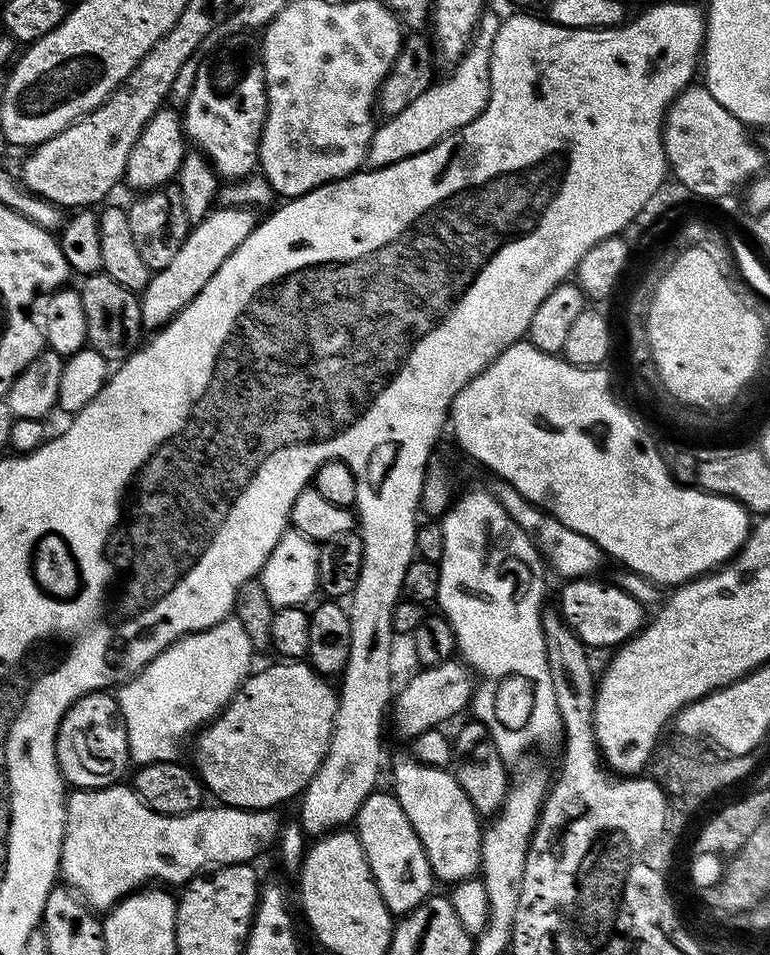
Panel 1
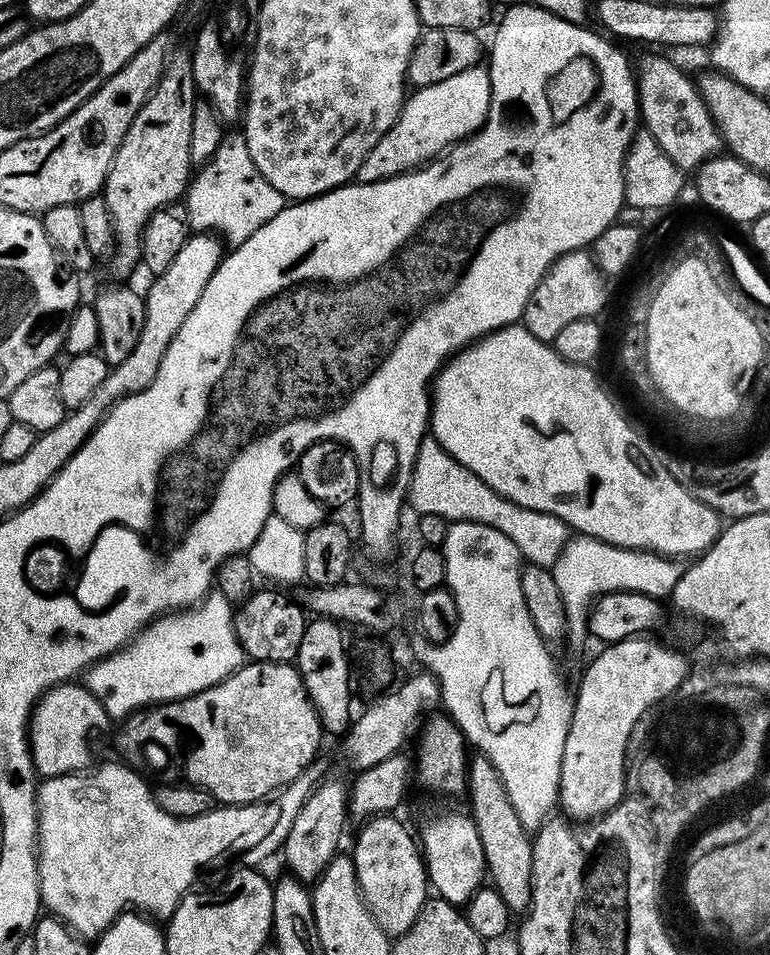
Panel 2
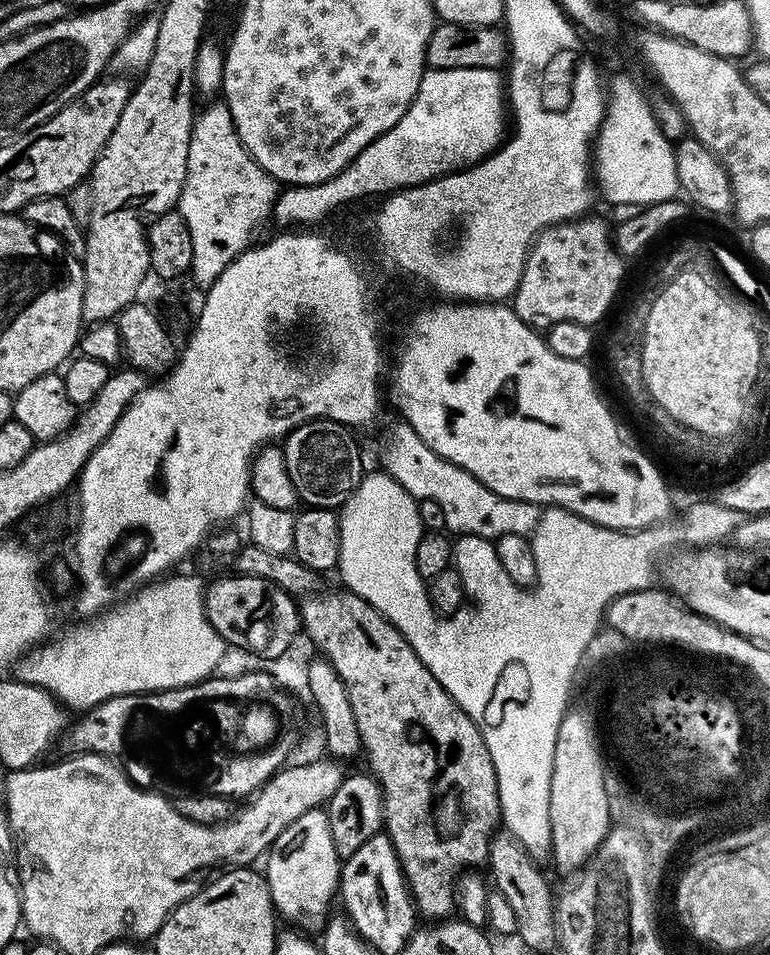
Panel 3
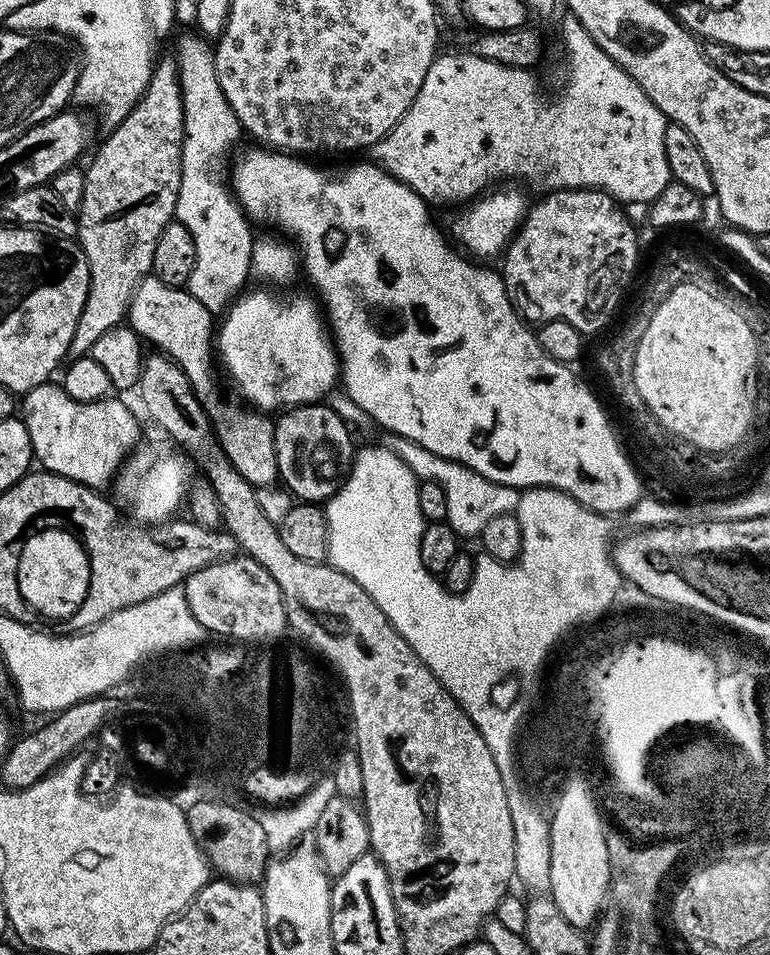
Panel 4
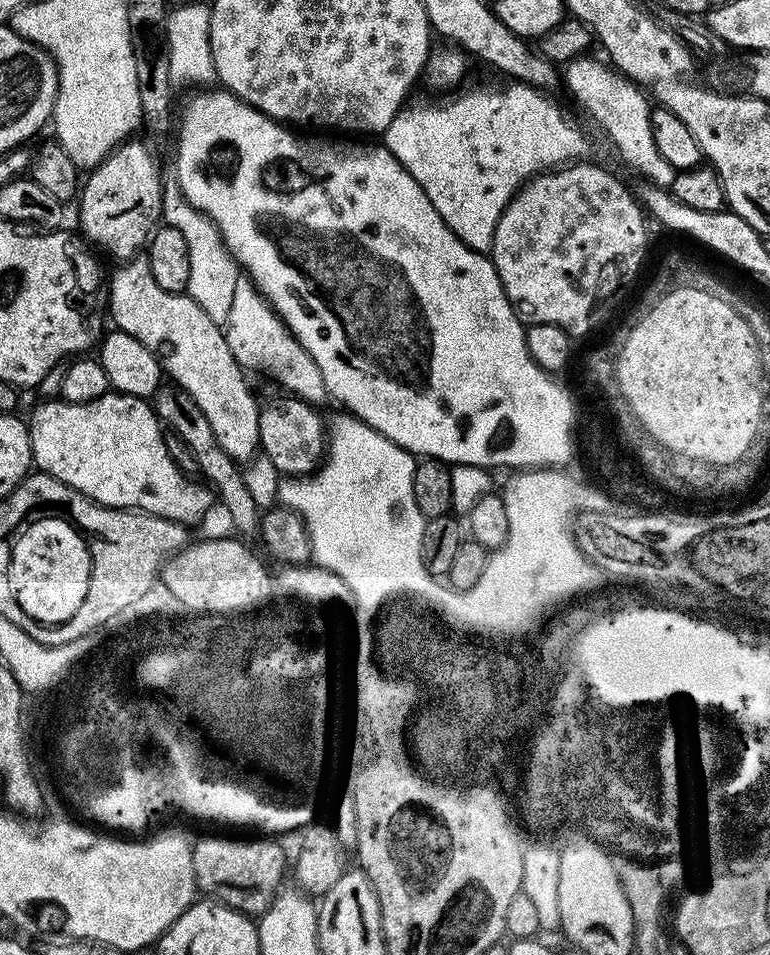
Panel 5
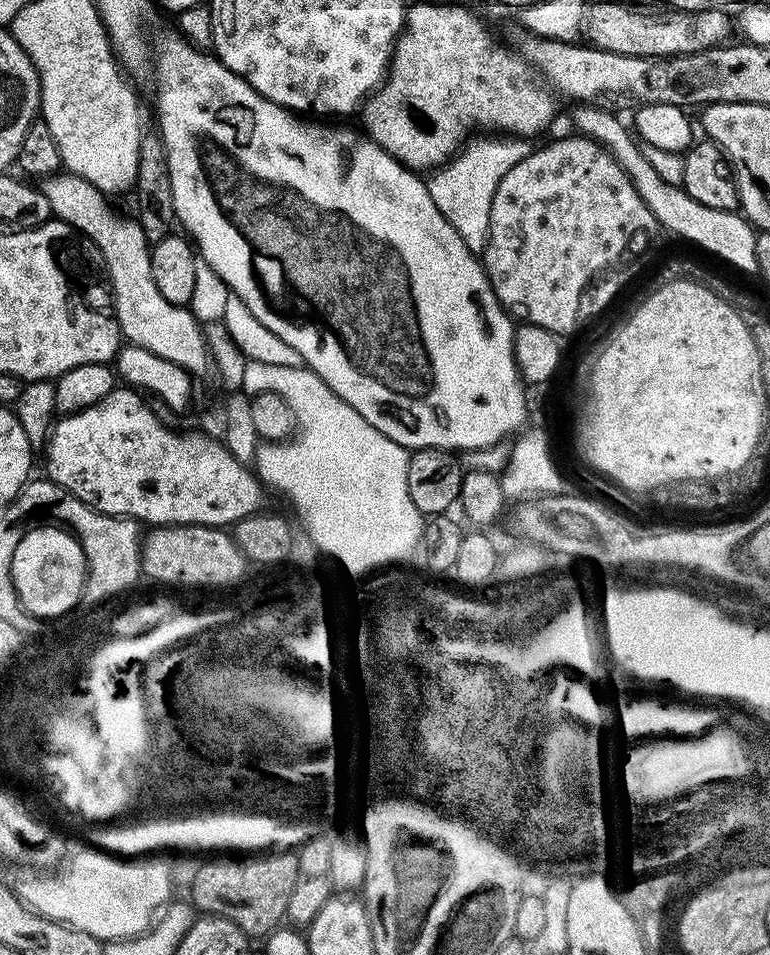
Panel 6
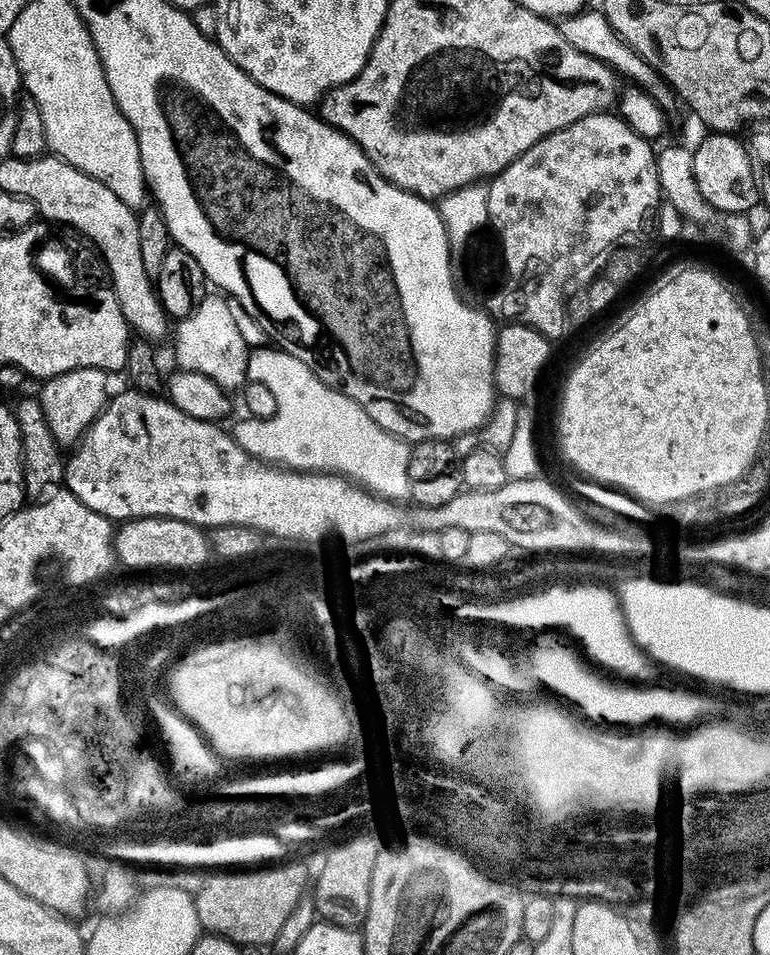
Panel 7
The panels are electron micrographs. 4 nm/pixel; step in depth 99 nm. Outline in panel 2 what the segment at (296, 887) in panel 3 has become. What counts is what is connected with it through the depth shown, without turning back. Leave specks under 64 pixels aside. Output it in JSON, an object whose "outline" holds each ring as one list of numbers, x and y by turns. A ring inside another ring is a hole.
{"outline":[[330,779,317,784,313,792,309,794,284,840,282,855,284,854,289,870,300,879,297,880,300,882,315,882,321,872,326,870,328,863,338,855,339,848,336,847,340,844,344,823,349,823,350,820,348,814,349,785,343,784,340,780]]}

